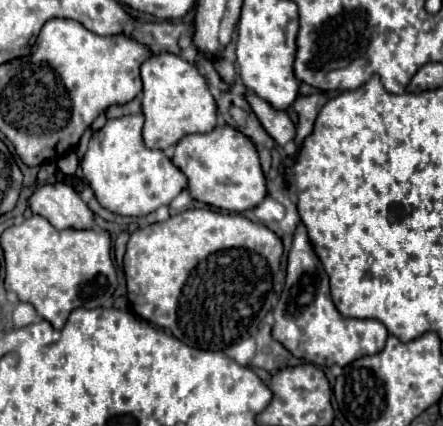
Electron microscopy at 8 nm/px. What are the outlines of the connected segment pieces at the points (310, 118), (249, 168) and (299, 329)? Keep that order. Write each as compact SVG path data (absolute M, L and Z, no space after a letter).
M310 94L310 96L300 96L294 102L294 110L298 114L298 126L296 126L296 146L300 146L300 142L312 132L314 120L320 112L320 108L326 104L326 96L324 94Z
M218 126L206 134L184 136L174 148L172 164L186 174L190 196L208 206L228 212L244 212L266 198L266 180L260 170L256 148L244 134L230 126Z
M302 224L296 230L292 250L288 254L286 286L274 308L274 320L276 320L272 328L274 340L278 340L296 358L302 358L318 366L330 364L348 366L350 362L354 362L364 354L370 356L380 352L388 338L386 328L378 320L358 320L340 316L330 298L328 276L320 260L316 258L310 240L306 236L306 228Z

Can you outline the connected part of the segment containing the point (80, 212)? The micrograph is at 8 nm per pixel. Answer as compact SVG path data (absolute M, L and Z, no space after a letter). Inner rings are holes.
M64 182L42 184L30 196L34 214L46 218L56 230L88 230L94 226L94 214L86 202Z

